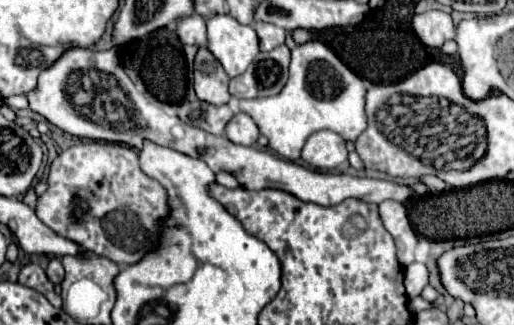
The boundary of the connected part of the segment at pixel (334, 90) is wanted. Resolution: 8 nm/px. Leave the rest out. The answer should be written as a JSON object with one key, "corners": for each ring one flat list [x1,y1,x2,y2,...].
{"corners":[[305,42,291,50,287,86,277,96,239,100,239,110,255,120,275,154,297,162,303,144,313,132,331,130,341,134,343,140,355,142,367,128,367,114,363,110,365,94,365,80,353,74,325,44]]}

